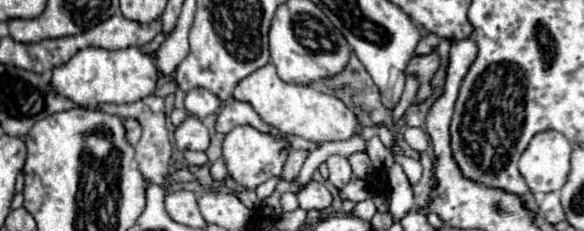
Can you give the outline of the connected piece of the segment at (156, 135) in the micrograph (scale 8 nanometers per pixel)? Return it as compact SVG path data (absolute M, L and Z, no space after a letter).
M147 95L135 103L127 103L127 105L101 105L99 107L101 111L107 111L107 113L115 113L123 119L129 119L129 117L135 117L141 127L143 127L143 135L141 135L141 141L135 145L135 157L137 157L137 163L139 163L139 169L143 173L145 179L149 179L151 183L157 183L161 187L165 187L165 179L169 175L169 157L171 157L171 143L169 143L169 133L165 129L165 107L161 105L161 97L159 95Z

